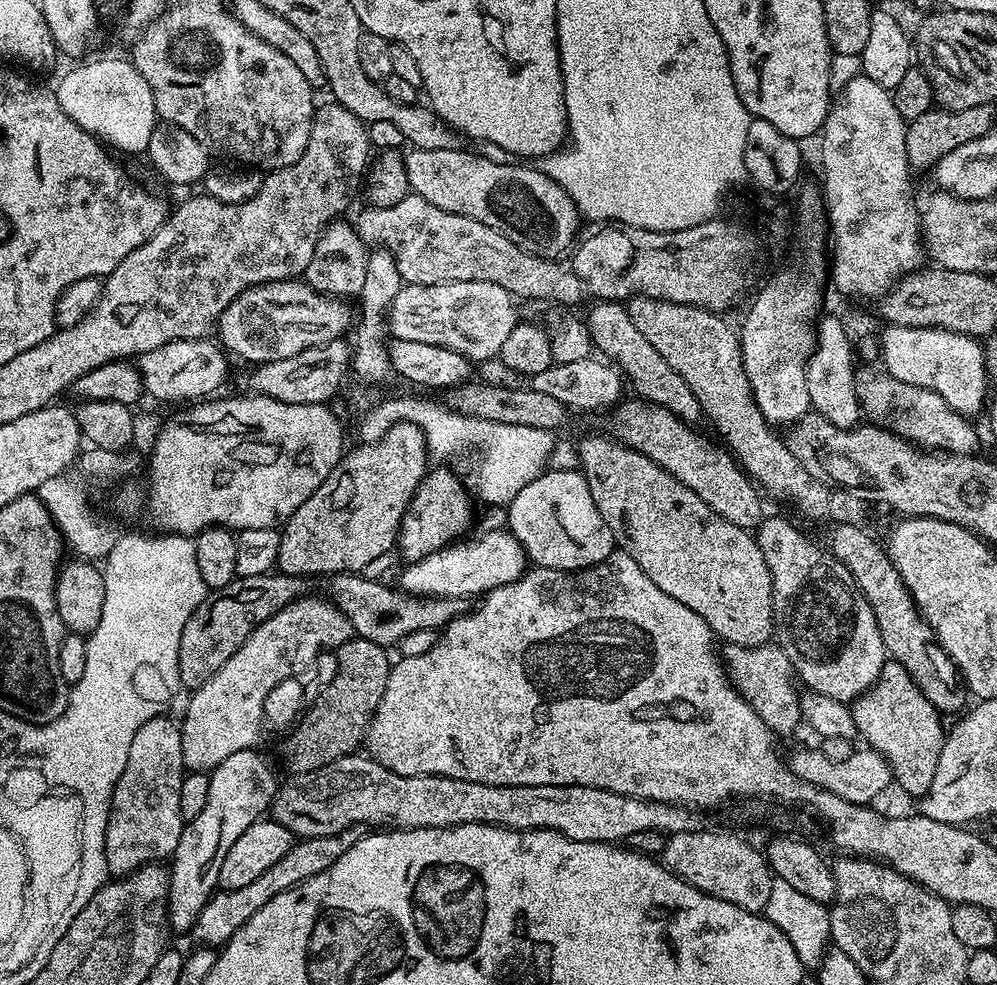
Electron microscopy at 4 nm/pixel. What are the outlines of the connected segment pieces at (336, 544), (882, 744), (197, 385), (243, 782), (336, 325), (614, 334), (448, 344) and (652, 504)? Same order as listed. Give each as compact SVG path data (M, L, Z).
M398 420L389 428L383 429L381 440L373 444L364 444L361 448L345 451L340 461L330 470L330 474L283 521L280 532L280 545L276 568L288 576L302 576L313 578L319 572L335 574L337 572L361 573L364 566L376 558L392 552L397 547L400 535L400 523L406 512L406 506L414 498L418 486L424 481L430 471L430 457L424 432L414 422Z
M885 661L876 683L859 699L853 701L851 709L859 737L863 737L865 739L863 741L876 752L883 754L884 760L892 767L895 783L900 784L914 800L923 797L934 780L946 730L942 728L942 714L927 702L925 696L918 690L917 684L910 678L910 674L906 673L906 668L896 661Z
M211 339L175 340L166 342L158 350L150 350L138 357L140 377L145 393L156 400L188 400L196 402L211 397L224 384L228 376L228 360L225 349Z
M256 748L238 750L238 754L230 754L216 768L212 769L208 781L210 795L206 797L206 807L198 813L198 818L187 821L182 830L182 838L178 838L178 846L170 857L168 873L168 902L170 905L170 928L176 932L191 933L196 925L198 914L202 914L202 906L212 897L218 888L218 873L222 871L222 862L226 859L226 850L234 846L234 841L271 809L278 791L278 779L272 764L264 756L259 756Z
M300 278L255 284L234 298L220 315L218 340L233 357L252 360L253 365L278 358L294 358L294 354L302 350L341 339L344 331L353 327L353 309L351 312L344 304L347 303L343 299L316 292Z
M614 300L595 301L586 315L586 325L592 339L595 351L601 357L607 358L622 373L623 379L630 385L637 397L647 400L649 404L657 404L666 410L673 412L678 419L685 422L696 422L702 416L698 398L694 398L694 390L682 379L682 374L674 370L646 342L646 337L642 335L642 330L634 326L632 315L629 314L627 307L623 303Z
M442 282L434 286L404 284L398 290L396 301L386 317L389 333L397 340L426 342L429 346L442 346L462 354L469 362L499 357L502 342L518 323L518 304L512 293L502 290L494 282Z
M588 436L580 440L578 468L584 473L586 486L590 486L594 506L598 506L606 526L610 526L613 541L642 566L646 576L660 590L666 590L670 598L678 598L682 606L690 606L690 610L710 626L713 637L724 639L725 645L753 648L769 643L776 623L772 579L755 535L749 529L734 526L734 522L726 522L726 518L716 514L698 494L662 470L652 459L610 438Z

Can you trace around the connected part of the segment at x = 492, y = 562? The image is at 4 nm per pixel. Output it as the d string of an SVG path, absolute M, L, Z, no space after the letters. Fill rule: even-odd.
M507 529L487 530L478 538L462 538L439 548L426 558L411 561L402 574L399 585L409 595L421 598L458 597L460 599L483 596L498 586L508 585L523 576L528 559L521 542Z

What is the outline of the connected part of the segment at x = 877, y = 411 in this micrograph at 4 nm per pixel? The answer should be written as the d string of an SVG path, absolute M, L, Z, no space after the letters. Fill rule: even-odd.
M860 370L856 374L856 396L860 399L863 415L869 421L891 428L904 440L910 440L925 450L943 450L953 454L972 454L977 451L973 421L955 412L936 392L902 382L883 370Z

